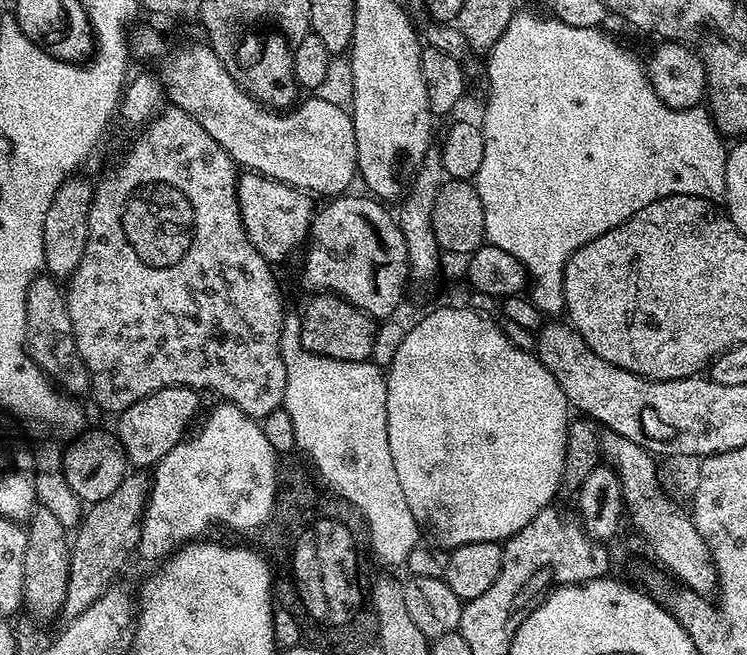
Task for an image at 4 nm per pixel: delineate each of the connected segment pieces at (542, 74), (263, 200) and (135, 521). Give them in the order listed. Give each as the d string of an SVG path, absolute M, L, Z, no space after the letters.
M517 11L512 17L510 26L502 30L498 42L487 53L488 84L492 87L492 97L484 108L484 141L486 154L482 154L482 166L478 166L478 174L474 178L478 198L482 198L484 211L484 234L487 243L498 246L498 250L506 250L506 254L514 254L518 262L522 262L528 270L530 280L530 298L538 306L538 310L549 317L565 311L564 307L564 267L566 262L586 242L606 234L614 226L622 226L638 210L650 206L650 202L658 202L667 196L700 196L703 200L723 201L726 194L726 162L728 148L721 133L712 122L709 109L699 106L690 109L672 109L660 100L647 74L645 65L632 52L627 52L616 40L611 40L600 28L579 28L566 26L566 22L557 20L551 15L539 16L536 12Z
M244 170L239 173L236 182L236 198L246 238L250 246L262 254L262 258L269 262L284 260L307 241L308 227L314 215L313 197L309 193L272 180L269 176Z
M132 470L125 476L122 486L110 494L110 498L102 498L102 502L91 505L83 513L83 519L74 532L72 540L72 553L70 554L70 578L66 586L66 600L60 611L60 616L65 621L78 618L93 602L102 598L102 594L113 587L116 575L124 568L128 555L133 555L134 549L140 542L140 522L144 518L144 511L148 505L148 490L150 487L150 476L144 470Z

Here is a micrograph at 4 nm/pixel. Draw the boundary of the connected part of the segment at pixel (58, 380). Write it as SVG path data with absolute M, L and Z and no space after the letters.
M48 274L34 277L26 290L24 346L28 349L28 357L44 371L44 375L57 389L76 398L89 391L88 371L82 362L82 354L78 354L78 346L74 342L74 326L70 326L68 301L61 285Z

